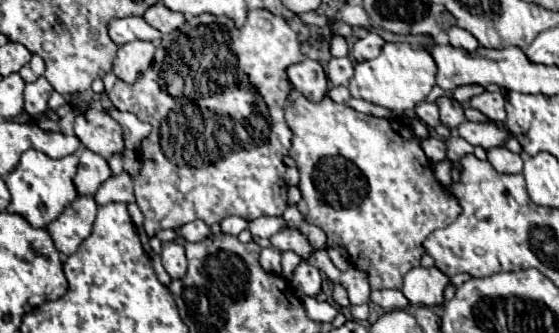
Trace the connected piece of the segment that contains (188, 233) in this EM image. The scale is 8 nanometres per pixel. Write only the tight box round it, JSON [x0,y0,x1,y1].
[179,221,211,241]

